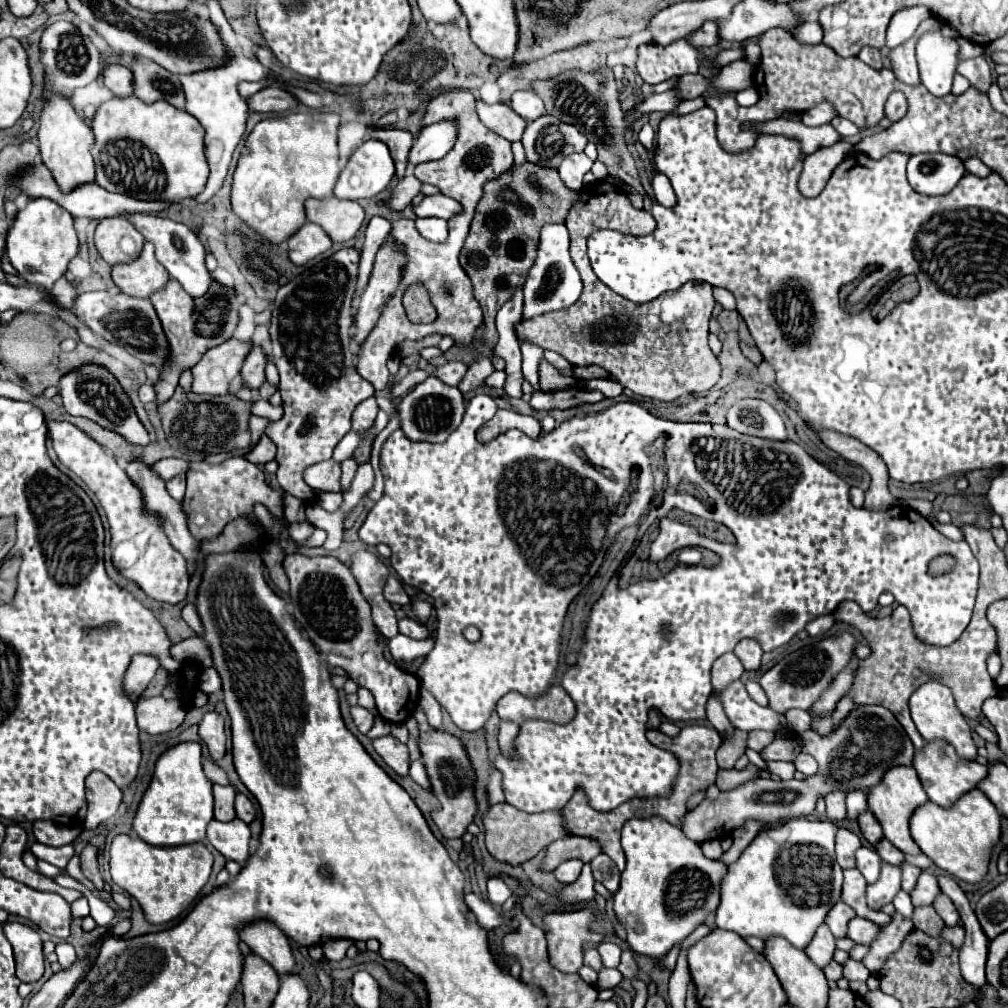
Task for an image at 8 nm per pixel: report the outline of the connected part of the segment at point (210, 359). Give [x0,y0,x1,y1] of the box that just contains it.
[191,339,251,395]

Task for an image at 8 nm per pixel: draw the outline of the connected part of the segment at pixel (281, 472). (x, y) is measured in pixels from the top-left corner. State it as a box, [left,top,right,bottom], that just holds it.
[265,249,375,503]

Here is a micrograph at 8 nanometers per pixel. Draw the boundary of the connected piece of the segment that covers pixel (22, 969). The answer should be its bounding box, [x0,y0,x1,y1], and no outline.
[5,923,45,983]

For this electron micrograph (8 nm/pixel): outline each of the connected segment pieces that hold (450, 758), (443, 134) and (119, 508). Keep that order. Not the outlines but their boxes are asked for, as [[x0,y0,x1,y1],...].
[[413,709,477,839],[409,121,455,167],[49,421,189,605]]

